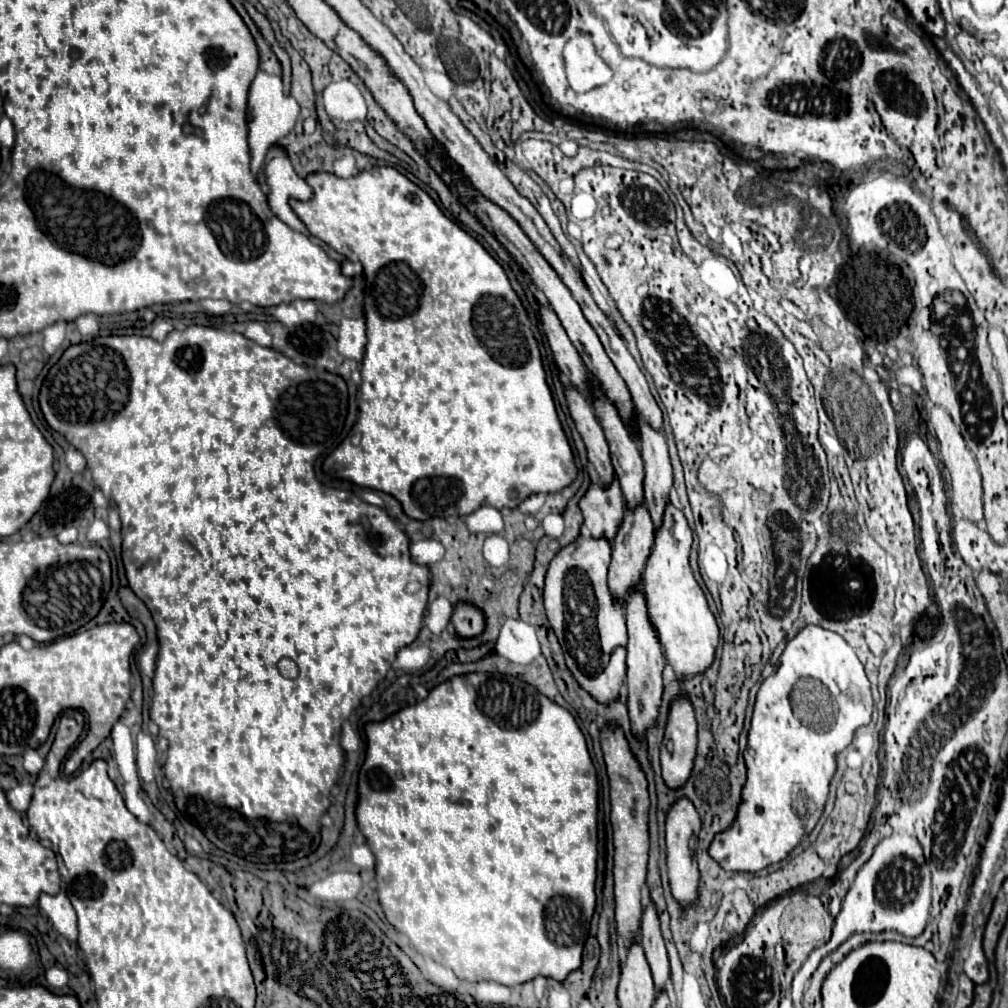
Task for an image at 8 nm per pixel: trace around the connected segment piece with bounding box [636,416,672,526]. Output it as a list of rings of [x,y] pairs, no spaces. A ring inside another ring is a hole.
[[[642,416],[640,420],[636,420],[636,428],[640,428],[638,448],[644,460],[644,500],[648,504],[654,526],[660,526],[672,488],[672,466],[668,458],[668,448],[664,434],[656,432],[656,428],[648,428]]]

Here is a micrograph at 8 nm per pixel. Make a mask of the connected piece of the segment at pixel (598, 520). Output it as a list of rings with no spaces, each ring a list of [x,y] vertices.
[[[616,476],[612,484],[608,484],[608,488],[604,488],[604,484],[600,482],[592,482],[586,494],[580,498],[578,506],[584,514],[584,526],[590,530],[590,534],[594,538],[606,536],[612,542],[626,506]]]

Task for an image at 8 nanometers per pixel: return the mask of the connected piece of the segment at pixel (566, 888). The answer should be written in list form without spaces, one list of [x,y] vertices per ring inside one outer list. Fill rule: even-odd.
[[[472,672],[472,674],[464,674],[464,676],[452,676],[448,678],[446,682],[438,684],[436,688],[430,690],[428,698],[426,700],[420,700],[412,706],[406,706],[402,710],[398,710],[396,714],[388,716],[386,720],[380,720],[380,722],[368,722],[364,726],[364,732],[366,732],[366,740],[368,740],[368,748],[366,748],[366,760],[358,772],[358,802],[356,802],[356,822],[358,822],[358,828],[360,832],[364,834],[366,838],[366,844],[368,848],[372,850],[372,854],[376,856],[376,890],[378,890],[378,896],[380,896],[380,904],[382,904],[382,910],[384,910],[384,916],[386,920],[402,934],[406,934],[410,938],[410,944],[424,956],[430,956],[432,960],[436,960],[438,964],[450,968],[458,978],[462,980],[468,980],[468,982],[480,982],[480,980],[492,980],[492,982],[498,982],[498,984],[504,984],[504,986],[514,986],[514,984],[522,984],[522,982],[528,982],[532,980],[534,976],[546,976],[546,978],[554,978],[558,982],[562,982],[572,970],[580,968],[580,962],[582,962],[582,948],[584,948],[584,942],[586,942],[586,936],[588,936],[588,926],[590,926],[590,920],[592,920],[592,914],[594,914],[594,906],[596,906],[596,894],[594,894],[594,882],[596,882],[596,856],[598,856],[598,828],[596,828],[596,814],[598,814],[598,780],[596,780],[596,770],[594,770],[594,764],[592,764],[592,758],[588,754],[588,748],[586,748],[586,738],[582,734],[582,730],[578,728],[574,716],[558,706],[556,702],[548,700],[542,692],[538,692],[534,686],[530,686],[528,682],[520,680],[520,678],[514,678],[514,676],[508,676],[508,674],[498,674],[498,672],[486,672],[486,674],[478,674],[478,672]]]

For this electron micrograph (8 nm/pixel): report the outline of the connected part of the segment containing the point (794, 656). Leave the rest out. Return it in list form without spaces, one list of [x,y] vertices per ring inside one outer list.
[[[810,624],[788,640],[776,672],[760,684],[756,694],[754,714],[748,730],[748,746],[744,750],[746,782],[736,820],[732,822],[732,828],[726,828],[714,836],[710,856],[724,870],[732,872],[758,872],[784,860],[788,852],[796,848],[802,836],[816,826],[828,798],[830,780],[836,772],[834,756],[852,742],[854,732],[860,726],[870,722],[872,710],[874,704],[870,682],[856,652],[840,634]]]

